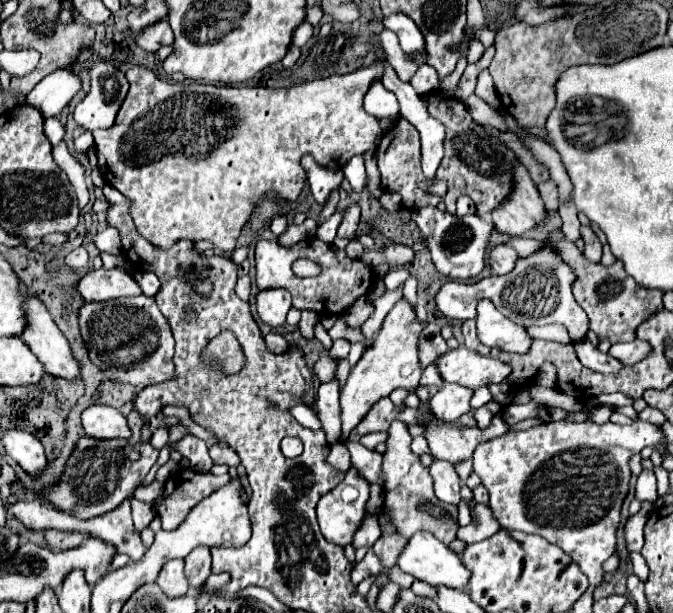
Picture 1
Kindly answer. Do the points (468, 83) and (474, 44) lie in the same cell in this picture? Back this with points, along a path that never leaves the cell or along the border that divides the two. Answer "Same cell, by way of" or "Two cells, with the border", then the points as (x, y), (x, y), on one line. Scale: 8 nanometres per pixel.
Two cells, with the border (467, 64), (475, 64), (477, 61), (480, 61), (480, 58), (483, 56), (485, 47)

